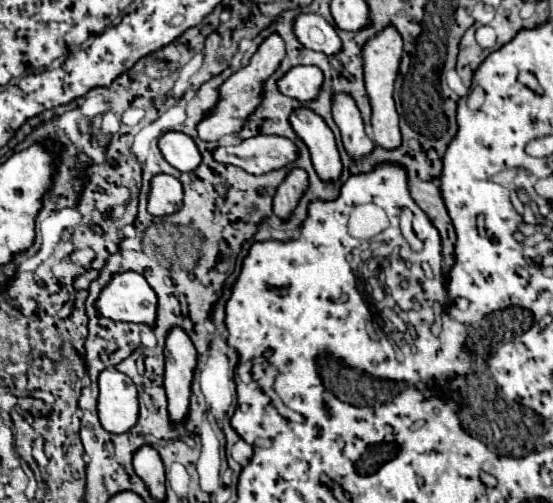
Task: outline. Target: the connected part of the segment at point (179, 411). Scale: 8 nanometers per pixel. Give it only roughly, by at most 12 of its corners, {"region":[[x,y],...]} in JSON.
{"region":[[180,326],[166,336],[164,388],[168,412],[188,412],[196,350]]}

